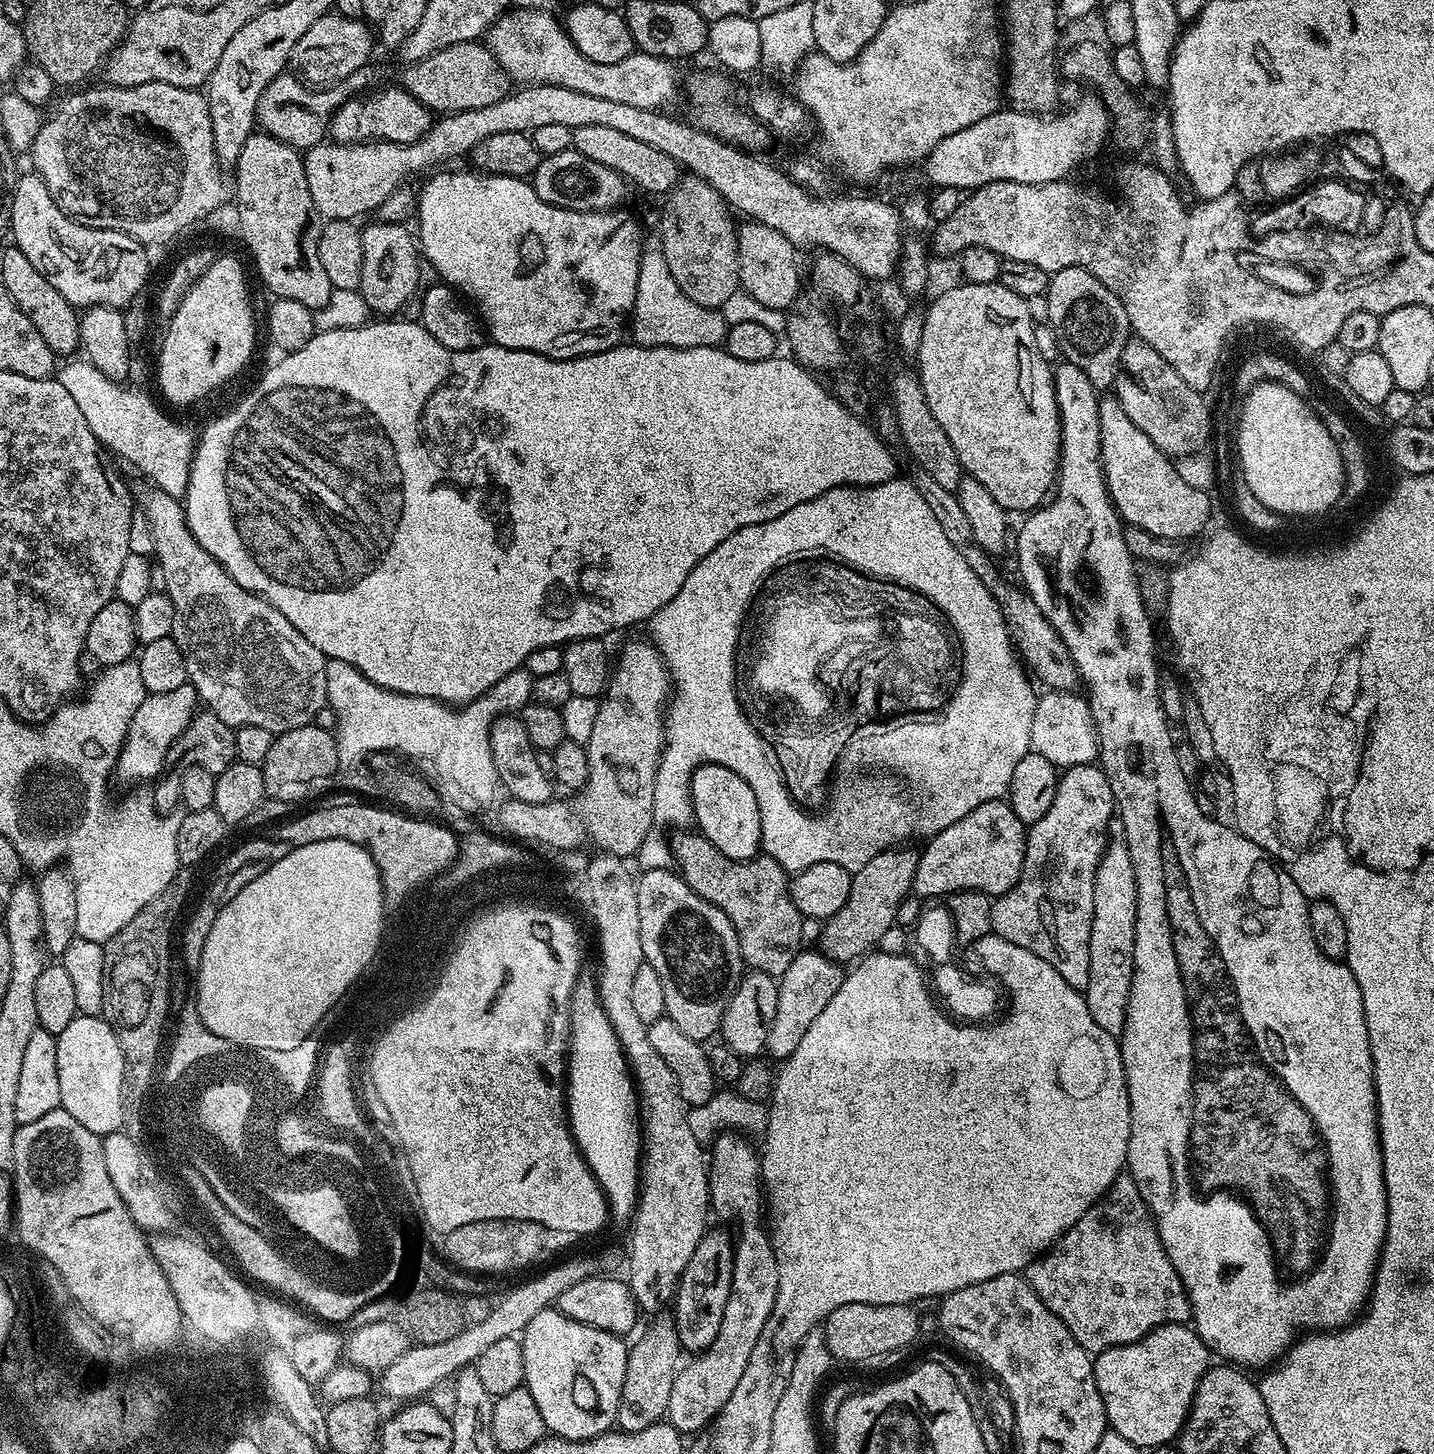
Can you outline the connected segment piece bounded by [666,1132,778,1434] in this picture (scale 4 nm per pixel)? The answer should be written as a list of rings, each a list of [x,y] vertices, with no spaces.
[[[725,1132],[710,1144],[708,1202],[711,1215],[715,1219],[717,1216],[722,1223],[733,1224],[736,1227],[734,1274],[730,1298],[726,1302],[726,1314],[722,1314],[722,1326],[718,1326],[718,1338],[714,1338],[714,1342],[705,1352],[693,1355],[692,1364],[685,1363],[677,1371],[674,1390],[670,1390],[670,1406],[666,1420],[682,1434],[696,1434],[709,1427],[722,1410],[722,1406],[726,1406],[726,1398],[730,1398],[730,1394],[734,1394],[734,1386],[738,1386],[738,1378],[742,1378],[742,1370],[746,1370],[750,1362],[750,1350],[754,1350],[754,1342],[758,1342],[758,1334],[762,1334],[762,1326],[766,1326],[766,1318],[770,1318],[778,1294],[778,1262],[774,1258],[769,1229],[762,1219],[760,1152],[752,1149],[751,1143],[753,1144],[753,1141],[747,1135]]]

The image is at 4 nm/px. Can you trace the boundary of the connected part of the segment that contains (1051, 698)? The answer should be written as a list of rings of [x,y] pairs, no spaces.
[[[1045,691],[1036,701],[1034,726],[1030,726],[1031,751],[1042,754],[1058,770],[1096,764],[1100,755],[1092,711],[1087,699],[1076,695],[1075,691]]]

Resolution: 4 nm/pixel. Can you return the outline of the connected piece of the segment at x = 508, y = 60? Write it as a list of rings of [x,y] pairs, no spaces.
[[[516,6],[499,16],[486,33],[486,45],[494,58],[501,64],[502,70],[505,71],[509,79],[524,86],[529,84],[566,86],[566,90],[579,90],[580,93],[591,94],[594,98],[607,98],[610,102],[622,102],[626,106],[657,110],[667,109],[667,104],[672,104],[676,100],[677,65],[673,61],[633,50],[626,58],[622,58],[622,62],[613,64],[590,62],[590,58],[586,58],[586,54],[582,54],[582,50],[578,50],[578,46],[574,46],[563,23],[559,19],[555,20],[550,13],[543,12],[540,8]]]

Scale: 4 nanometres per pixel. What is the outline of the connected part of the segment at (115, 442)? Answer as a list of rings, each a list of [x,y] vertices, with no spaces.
[[[72,358],[67,361],[68,364],[59,369],[58,378],[66,390],[77,404],[78,410],[86,417],[86,426],[94,430],[94,434],[100,439],[101,444],[113,457],[125,460],[128,464],[137,464],[146,475],[152,476],[151,483],[157,488],[161,488],[166,494],[177,498],[183,497],[188,490],[188,479],[192,469],[192,453],[194,451],[194,436],[191,436],[182,425],[176,420],[171,420],[150,397],[144,392],[139,392],[136,388],[127,388],[127,383],[119,380],[106,378],[102,370],[98,370],[94,365],[88,363],[87,359]]]

